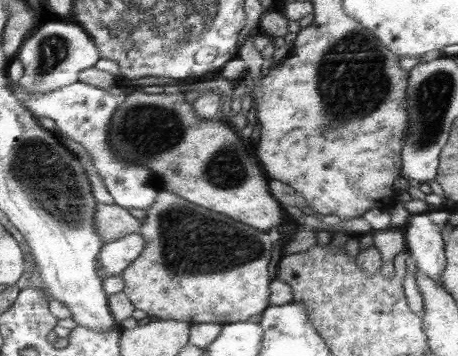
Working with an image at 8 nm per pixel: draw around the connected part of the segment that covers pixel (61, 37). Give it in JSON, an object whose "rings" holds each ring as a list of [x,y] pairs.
{"rings":[[[51,17],[41,20],[20,48],[18,57],[25,67],[24,75],[18,82],[19,87],[33,95],[47,95],[74,84],[80,80],[80,72],[95,67],[102,59],[97,43],[80,25]]]}

